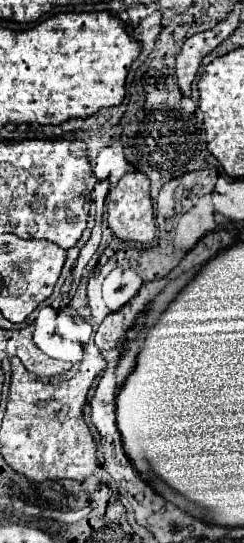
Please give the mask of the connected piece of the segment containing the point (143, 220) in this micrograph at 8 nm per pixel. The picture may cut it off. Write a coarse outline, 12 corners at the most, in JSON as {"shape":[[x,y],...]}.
{"shape":[[124,174],[108,192],[120,240],[154,240],[150,180]]}

